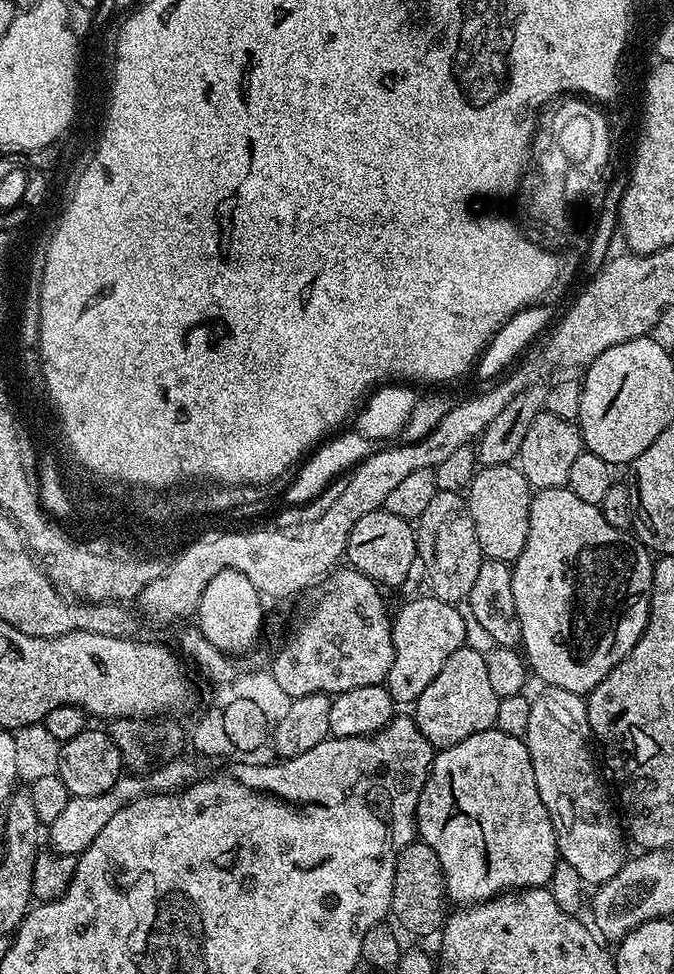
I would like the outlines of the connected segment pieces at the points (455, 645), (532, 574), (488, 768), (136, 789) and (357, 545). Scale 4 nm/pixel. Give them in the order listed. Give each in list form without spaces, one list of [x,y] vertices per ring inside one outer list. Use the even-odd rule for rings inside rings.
[[[431,594],[420,596],[417,600],[408,600],[400,608],[400,613],[395,613],[392,620],[392,641],[394,642],[394,658],[388,665],[388,678],[386,687],[388,693],[392,695],[393,701],[397,705],[411,705],[420,695],[424,687],[435,678],[438,670],[446,662],[450,654],[454,654],[458,649],[465,647],[464,635],[466,626],[463,622],[463,611],[457,605],[447,604]]]
[[[566,486],[562,488],[542,488],[533,495],[530,514],[528,515],[526,546],[519,558],[514,561],[512,585],[516,599],[516,618],[520,621],[522,652],[526,657],[529,669],[535,675],[537,672],[545,680],[545,685],[561,688],[579,696],[593,692],[598,686],[598,682],[602,682],[602,678],[606,678],[606,674],[610,674],[610,670],[614,670],[614,666],[618,666],[618,662],[622,662],[622,658],[626,658],[626,654],[630,654],[630,650],[634,650],[636,643],[646,635],[646,629],[650,624],[650,593],[652,590],[654,556],[639,542],[631,542],[632,544],[623,548],[620,545],[620,538],[622,538],[622,532],[606,522],[601,509],[597,505],[582,502],[582,498],[578,498],[578,494],[574,494]]]
[[[495,726],[433,755],[432,770],[418,798],[416,831],[438,854],[447,899],[456,906],[473,906],[509,890],[547,885],[558,859],[554,826],[538,794],[528,745],[521,737],[502,734]]]
[[[184,758],[175,760],[173,764],[167,764],[159,771],[149,773],[146,779],[140,774],[121,775],[116,784],[110,786],[110,790],[106,794],[69,798],[62,810],[62,814],[58,814],[58,818],[54,818],[54,822],[47,825],[46,840],[47,843],[48,840],[52,843],[49,844],[51,851],[59,852],[62,856],[79,857],[81,852],[88,849],[90,842],[94,842],[94,838],[98,838],[98,834],[102,834],[102,826],[106,826],[106,822],[110,822],[110,818],[114,818],[114,814],[118,814],[118,810],[130,806],[145,793],[176,794],[188,788],[197,779],[198,774],[196,774],[195,766],[187,764],[186,761],[187,759]],[[144,780],[148,781],[144,784]]]
[[[383,510],[366,514],[350,534],[346,560],[357,572],[376,581],[377,585],[402,583],[411,574],[412,563],[415,565],[418,560],[413,525]]]

